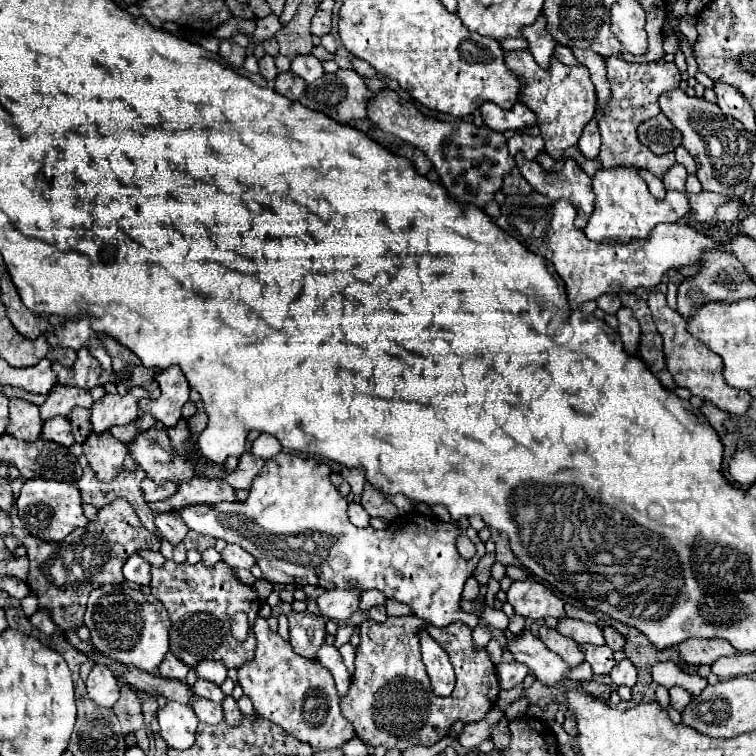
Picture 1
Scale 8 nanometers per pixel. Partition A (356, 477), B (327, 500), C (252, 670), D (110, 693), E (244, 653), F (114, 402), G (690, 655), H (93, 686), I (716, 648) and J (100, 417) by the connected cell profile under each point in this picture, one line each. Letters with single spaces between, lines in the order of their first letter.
A
B
C
D H
E
F J
G I

